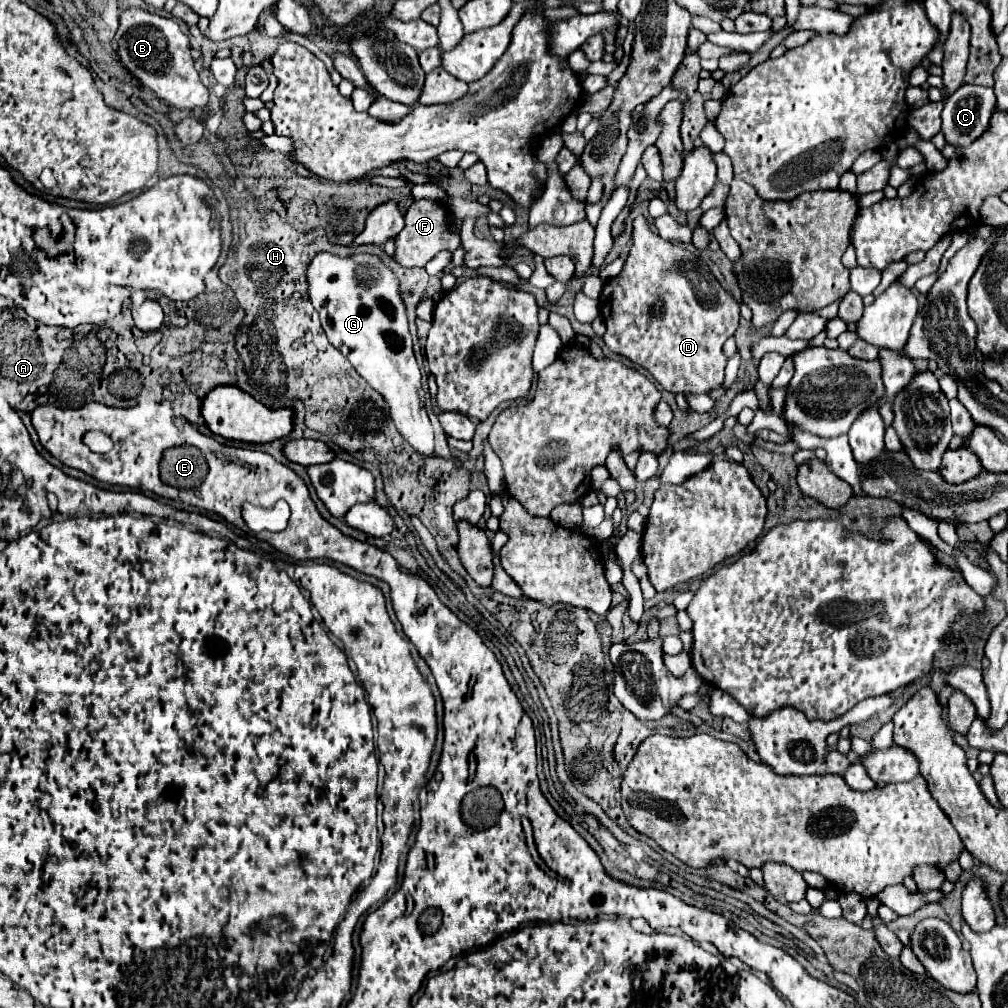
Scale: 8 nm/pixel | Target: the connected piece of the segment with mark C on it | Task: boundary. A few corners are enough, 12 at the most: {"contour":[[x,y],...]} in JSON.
{"contour":[[962,84],[942,110],[942,134],[966,148],[990,126],[992,88]]}

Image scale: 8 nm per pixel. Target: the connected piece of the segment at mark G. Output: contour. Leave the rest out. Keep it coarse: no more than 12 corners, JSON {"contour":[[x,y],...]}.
{"contour":[[322,252],[308,294],[330,344],[434,456],[392,270]]}

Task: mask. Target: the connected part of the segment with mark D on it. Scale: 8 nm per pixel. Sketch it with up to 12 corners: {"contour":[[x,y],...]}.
{"contour":[[640,216],[604,342],[672,394],[724,380],[738,300]]}

